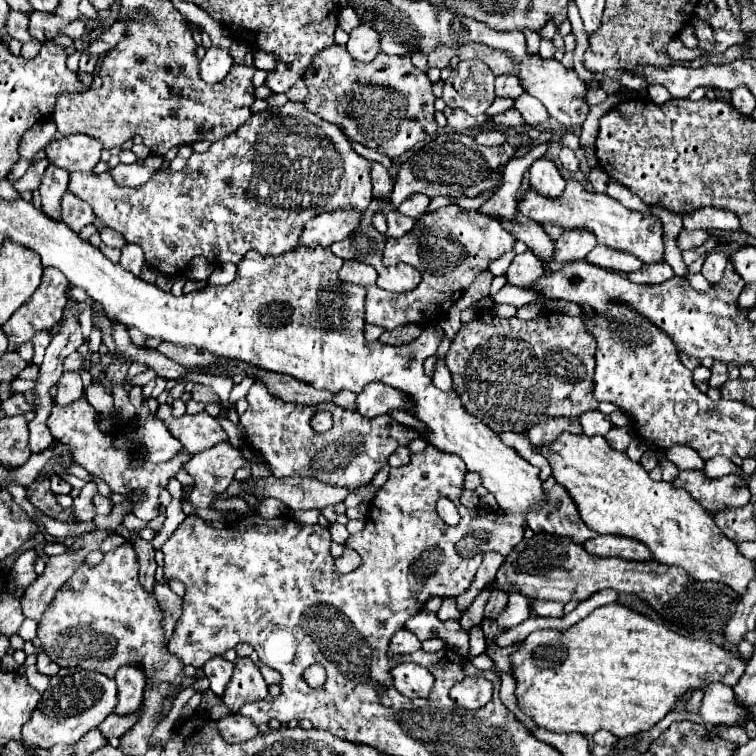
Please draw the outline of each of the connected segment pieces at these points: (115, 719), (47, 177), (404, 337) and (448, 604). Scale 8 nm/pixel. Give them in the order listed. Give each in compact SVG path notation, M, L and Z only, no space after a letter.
M138 713L134 715L128 715L128 717L122 717L122 715L108 715L100 725L98 729L104 733L106 739L110 737L120 737L122 733L126 733L138 719Z
M50 163L40 185L42 207L48 217L60 219L60 199L66 189L68 189L68 171Z
M404 325L404 327L400 327L400 329L386 331L386 333L380 337L380 343L382 343L382 345L404 345L404 343L414 341L420 333L422 333L422 327L420 327L420 325Z
M444 597L442 607L440 607L440 611L438 611L438 617L440 617L442 621L446 621L448 615L460 615L458 609L456 609L456 601L454 601L452 597Z

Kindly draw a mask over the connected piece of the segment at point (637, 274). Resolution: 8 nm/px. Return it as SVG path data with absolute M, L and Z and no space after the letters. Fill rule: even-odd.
M660 261L660 263L650 263L650 265L642 265L642 269L634 271L630 275L630 281L634 283L648 283L648 285L654 285L654 283L664 283L668 279L674 277L674 269Z

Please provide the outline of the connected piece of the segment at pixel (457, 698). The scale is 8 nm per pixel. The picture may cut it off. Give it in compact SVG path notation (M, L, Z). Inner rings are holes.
M464 677L450 689L450 699L464 709L480 709L482 697L492 695L492 683L484 677Z

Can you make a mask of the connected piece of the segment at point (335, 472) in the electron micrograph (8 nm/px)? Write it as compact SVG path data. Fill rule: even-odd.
M254 381L246 395L246 401L248 409L244 415L240 415L244 441L254 453L260 455L260 459L278 479L294 475L312 477L354 493L354 489L360 489L360 485L368 485L372 481L376 471L386 465L396 447L408 445L412 439L420 437L418 431L394 421L390 415L380 415L370 421L354 411L336 407L334 403L304 407L298 403L280 401L280 397L272 397L272 393L268 393L262 381ZM318 409L328 409L332 417L336 413L342 415L338 423L334 421L328 433L316 433L310 425L310 419Z

